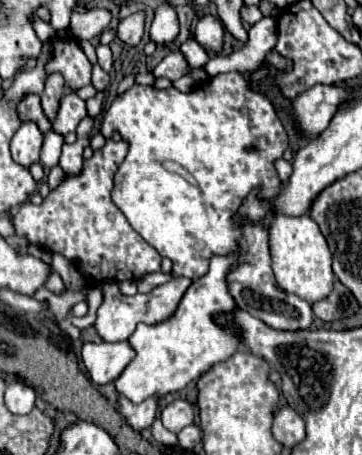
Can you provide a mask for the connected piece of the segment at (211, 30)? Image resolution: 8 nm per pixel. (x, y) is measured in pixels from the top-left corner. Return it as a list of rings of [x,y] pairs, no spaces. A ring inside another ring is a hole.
[[[204,16],[198,20],[198,26],[196,26],[196,42],[200,46],[204,46],[206,50],[214,50],[214,52],[220,52],[222,44],[224,44],[224,34],[222,34],[222,24],[218,18],[214,16]]]

